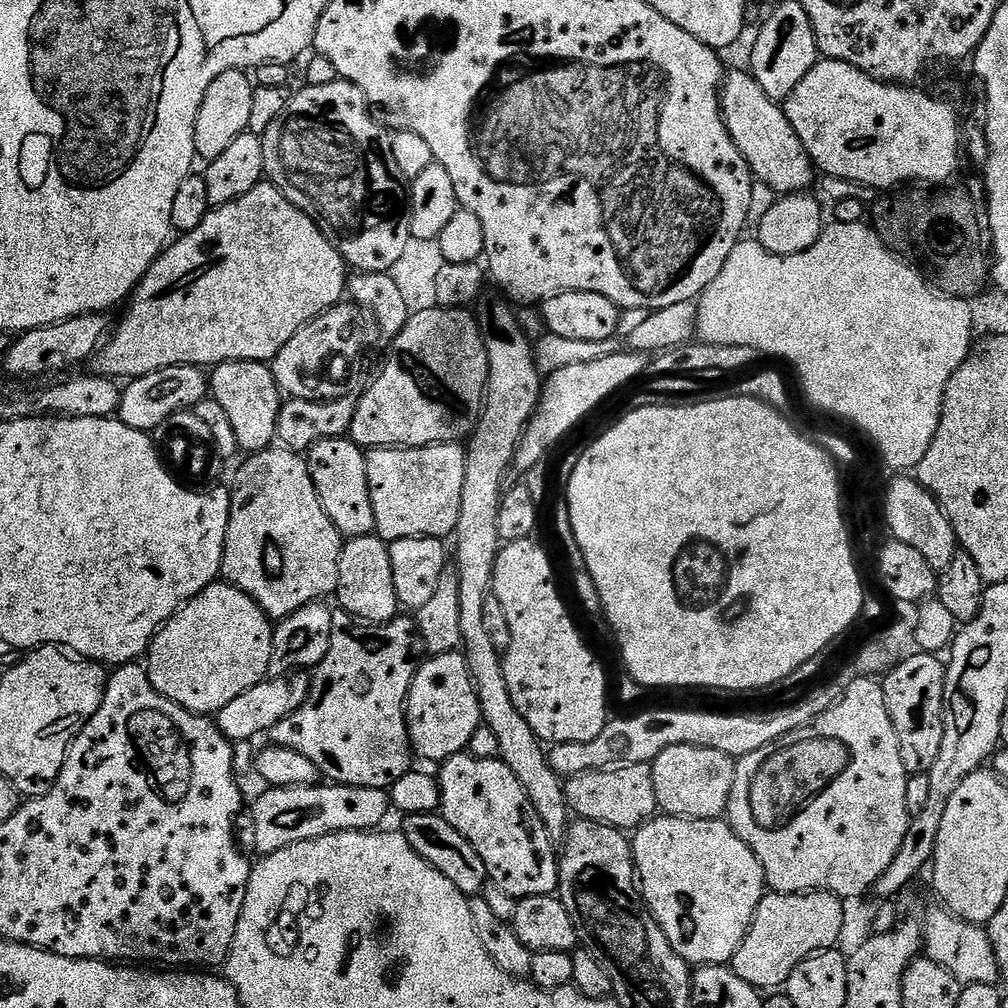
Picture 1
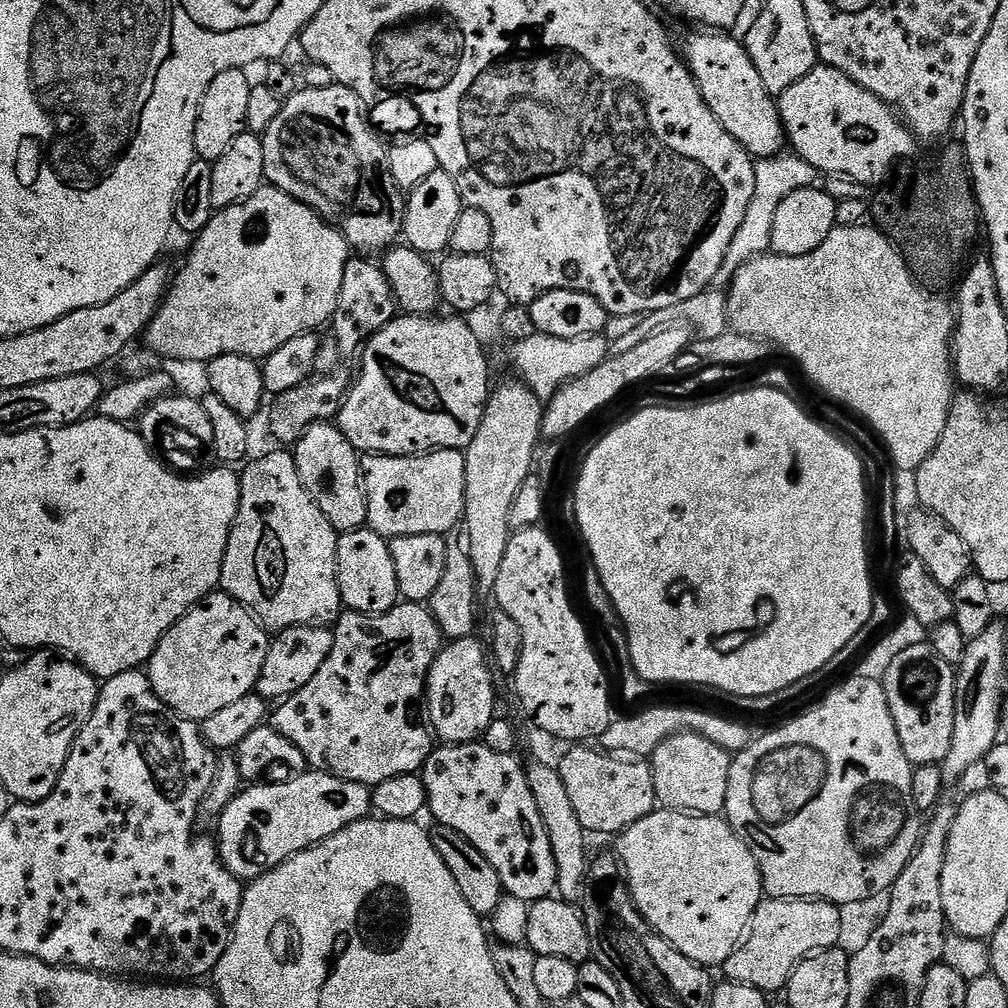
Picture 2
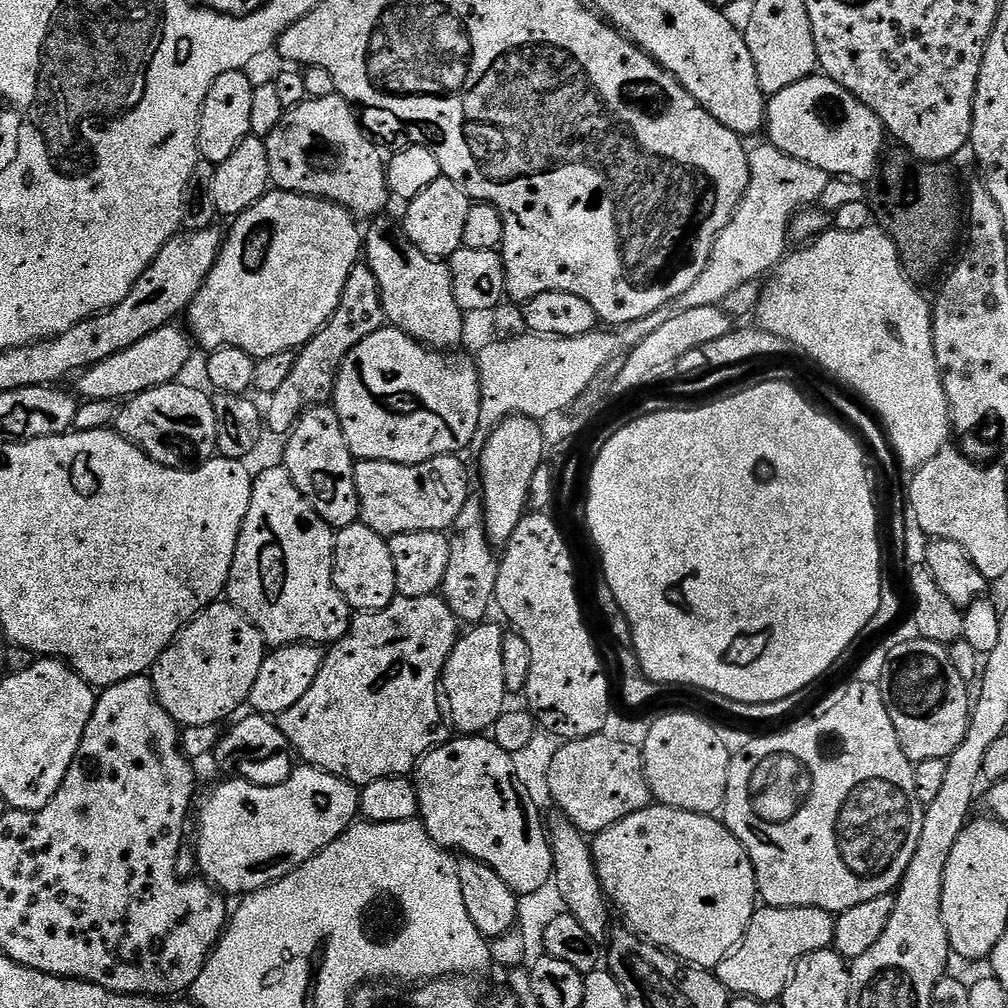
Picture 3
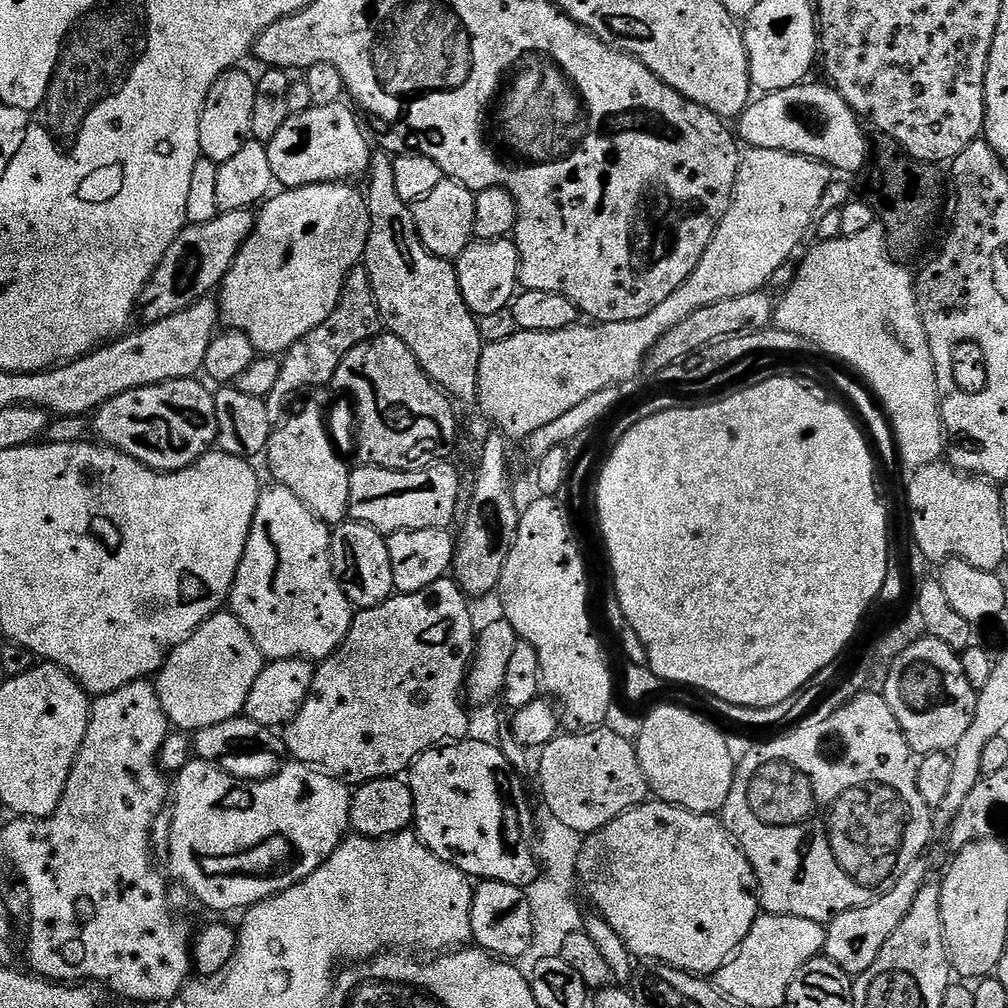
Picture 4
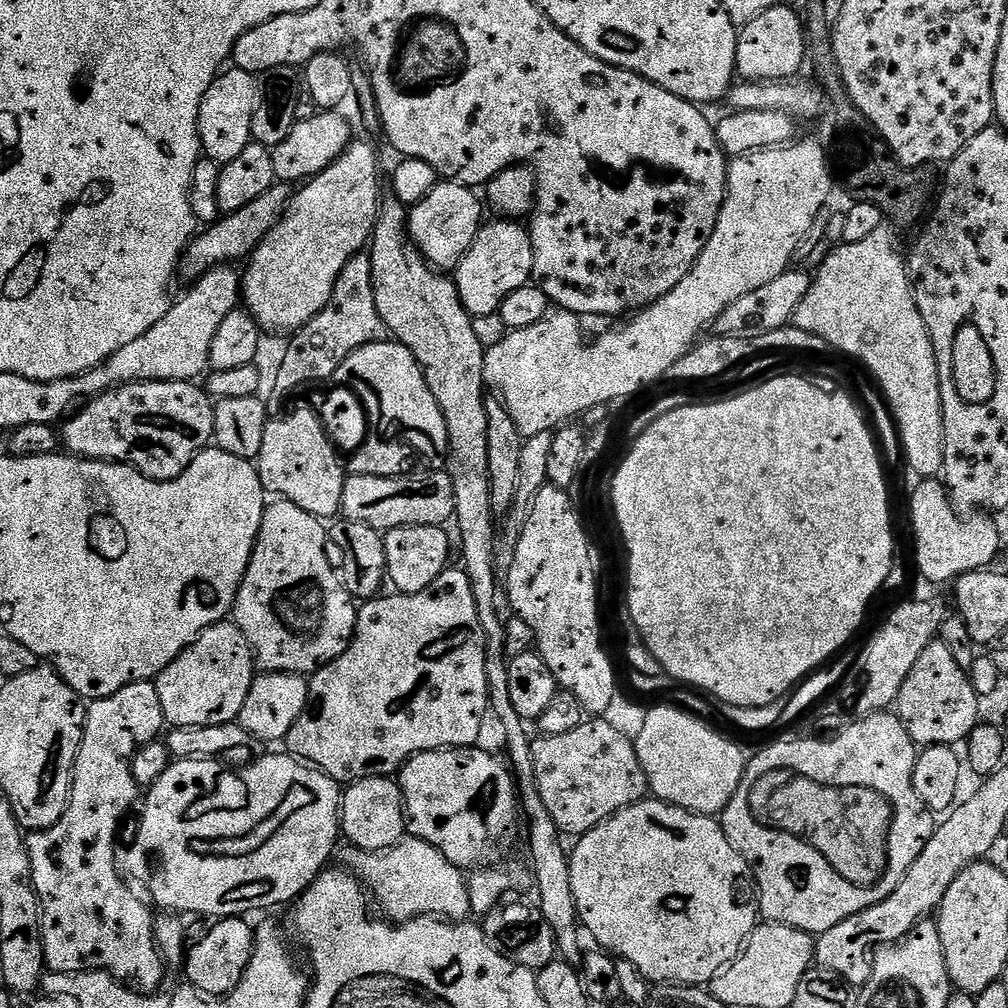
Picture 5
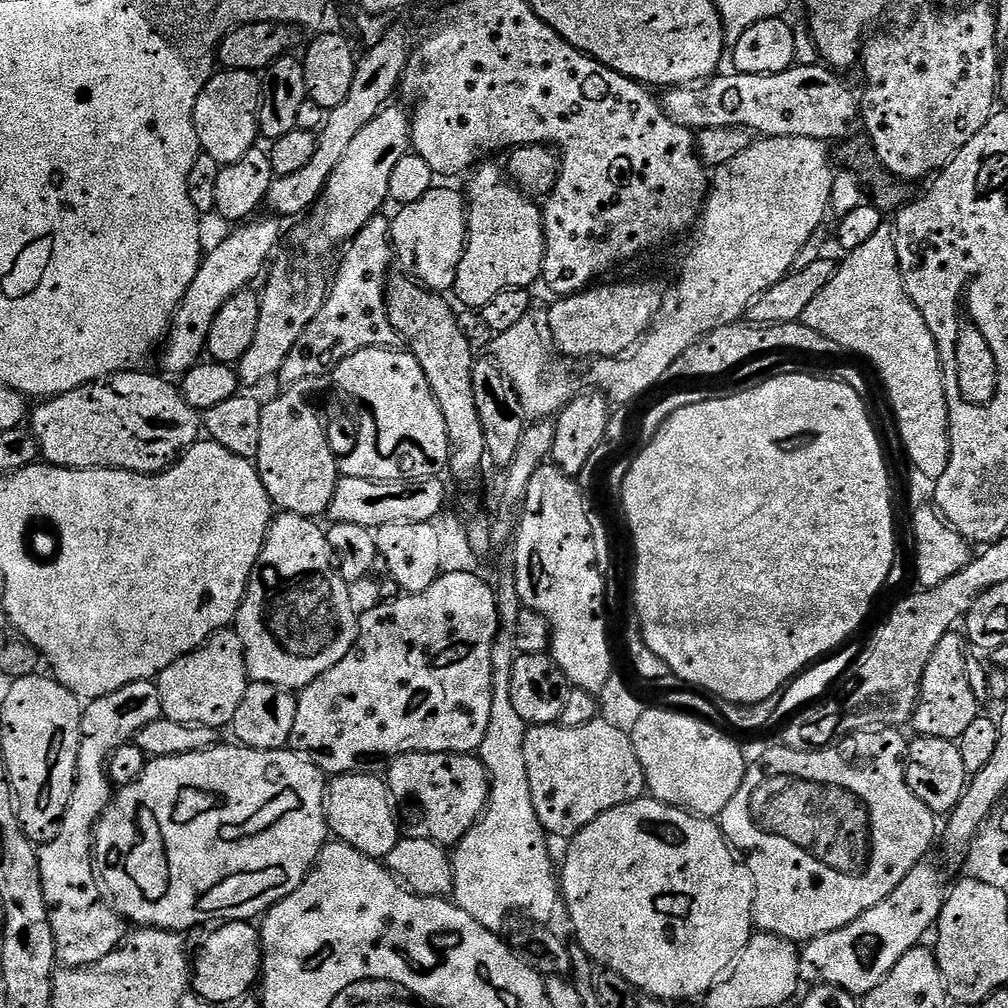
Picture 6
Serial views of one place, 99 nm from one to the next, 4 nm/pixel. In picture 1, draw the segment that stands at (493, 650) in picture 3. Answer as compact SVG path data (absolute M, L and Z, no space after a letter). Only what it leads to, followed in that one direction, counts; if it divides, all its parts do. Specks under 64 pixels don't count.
M463 651L447 652L437 656L428 656L417 667L412 685L408 691L408 740L412 744L413 753L424 760L443 762L451 756L461 755L467 749L470 738L474 738L474 730L482 727L479 698L472 681L471 672Z

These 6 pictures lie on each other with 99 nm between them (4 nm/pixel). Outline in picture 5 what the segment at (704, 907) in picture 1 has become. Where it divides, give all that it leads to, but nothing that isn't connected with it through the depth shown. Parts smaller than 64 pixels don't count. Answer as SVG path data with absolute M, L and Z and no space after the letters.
M645 798L639 804L631 804L618 810L610 818L603 820L594 830L585 832L575 841L576 849L571 849L569 859L570 887L573 890L573 900L579 923L594 934L603 951L615 953L619 959L632 963L641 975L653 985L687 984L689 986L707 985L723 969L728 967L739 956L748 941L748 935L753 932L758 923L758 896L754 891L752 868L730 846L724 833L723 823L710 816L701 816L699 812L687 812L673 804L665 804L663 800Z

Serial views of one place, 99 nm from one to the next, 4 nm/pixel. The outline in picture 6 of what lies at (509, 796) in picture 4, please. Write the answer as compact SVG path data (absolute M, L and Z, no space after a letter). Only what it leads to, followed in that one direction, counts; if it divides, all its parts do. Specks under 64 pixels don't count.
M407 752L405 756L395 757L389 764L392 765L386 775L388 791L398 801L402 812L404 807L405 814L416 816L417 820L403 821L402 832L407 839L430 839L441 846L455 846L484 815L484 809L488 806L490 781L484 764L475 755L458 752Z

